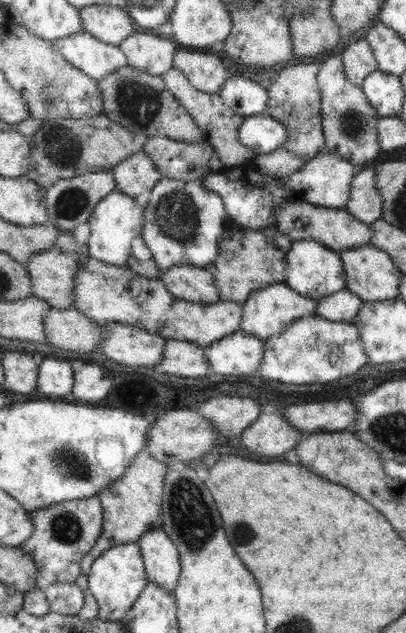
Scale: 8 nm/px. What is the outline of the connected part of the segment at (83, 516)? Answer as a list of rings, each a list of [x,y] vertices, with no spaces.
[[[97,495],[39,508],[30,514],[34,530],[19,548],[31,555],[37,567],[36,587],[42,591],[55,583],[75,583],[82,558],[95,546],[102,531],[103,510]]]

